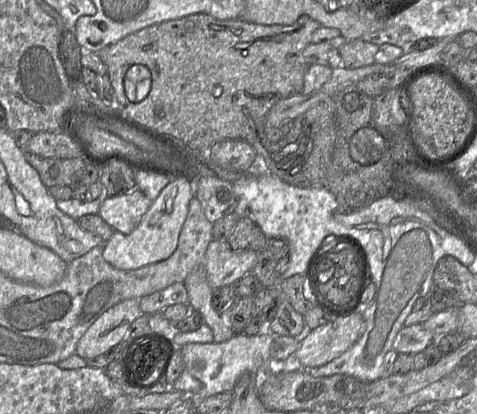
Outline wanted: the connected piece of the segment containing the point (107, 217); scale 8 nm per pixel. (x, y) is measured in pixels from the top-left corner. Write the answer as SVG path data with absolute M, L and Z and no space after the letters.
M139 189L115 196L104 196L98 215L114 231L129 234L141 221L151 200Z

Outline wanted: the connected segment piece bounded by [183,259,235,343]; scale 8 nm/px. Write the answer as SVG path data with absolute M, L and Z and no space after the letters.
M204 259L187 275L183 284L188 293L189 305L201 315L203 323L210 327L214 342L221 343L233 337L235 334L212 305L213 289L207 282Z

